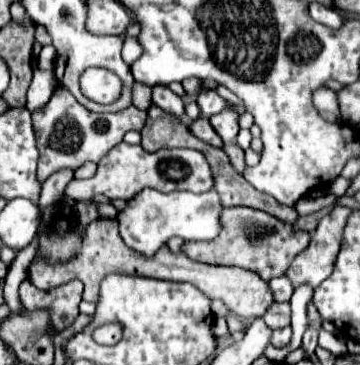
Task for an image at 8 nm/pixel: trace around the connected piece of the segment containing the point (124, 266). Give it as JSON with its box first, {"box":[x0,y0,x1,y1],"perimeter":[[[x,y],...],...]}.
{"box":[28,219,274,321],"perimeter":[[[96,219],[84,231],[82,249],[72,261],[68,261],[64,265],[46,265],[46,263],[42,263],[42,259],[38,259],[30,267],[28,277],[38,289],[46,289],[46,291],[54,289],[58,285],[64,285],[76,277],[84,283],[84,301],[96,303],[100,283],[110,273],[126,273],[126,275],[168,279],[168,281],[188,281],[188,283],[196,285],[202,293],[206,293],[208,297],[222,299],[234,315],[238,315],[246,321],[262,317],[268,311],[268,307],[274,303],[274,295],[272,295],[268,281],[264,281],[254,271],[240,269],[240,267],[218,267],[218,265],[198,263],[198,261],[188,259],[184,253],[172,253],[166,245],[158,253],[154,253],[152,257],[146,257],[138,251],[132,251],[130,247],[124,245],[124,241],[118,233],[118,221],[116,219]]]}

